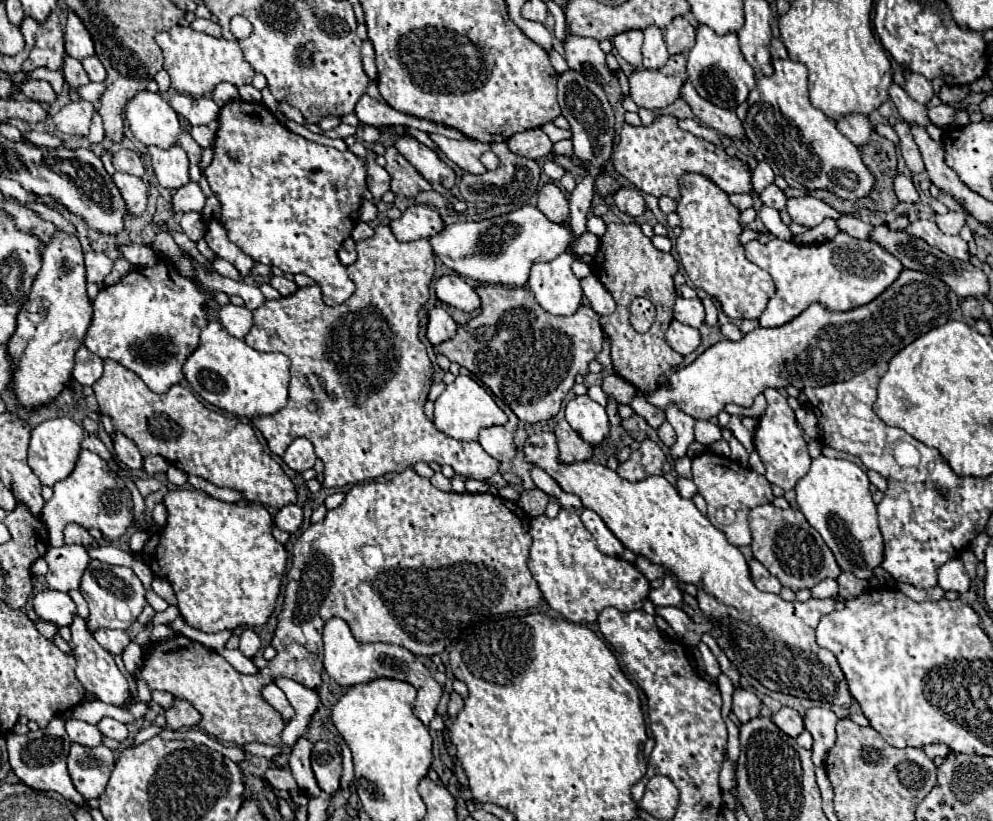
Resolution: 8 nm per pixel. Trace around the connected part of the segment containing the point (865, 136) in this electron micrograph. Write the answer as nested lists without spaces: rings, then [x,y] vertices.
[[[847,114],[843,118],[839,118],[837,122],[837,130],[847,136],[855,146],[863,146],[869,140],[871,134],[871,124],[867,120],[867,116],[863,114]]]

